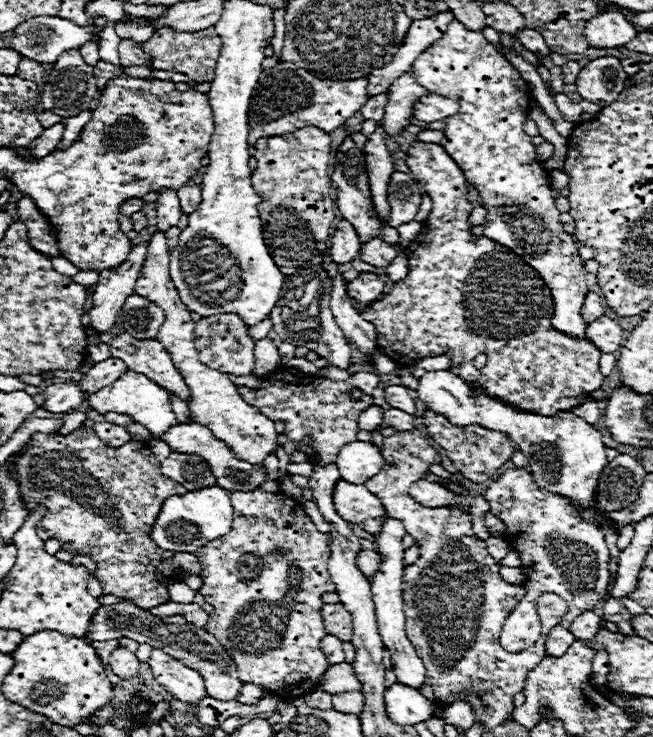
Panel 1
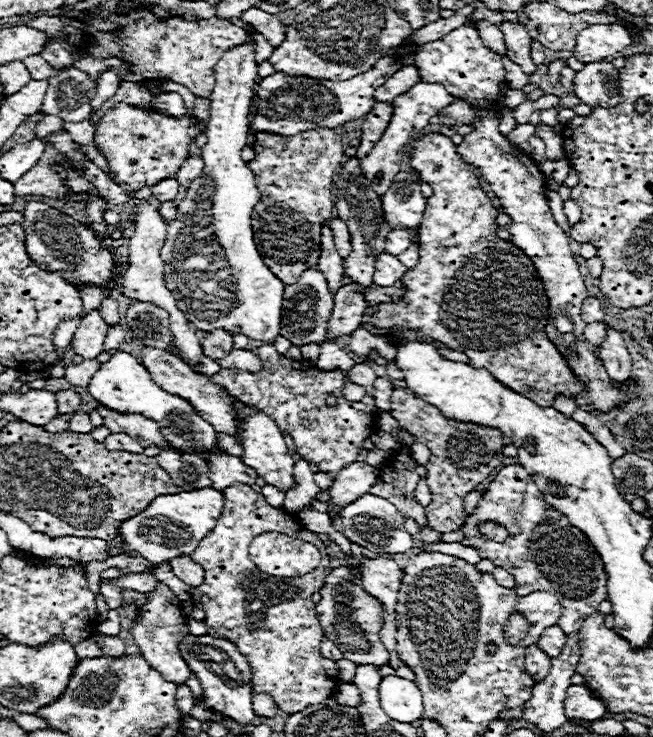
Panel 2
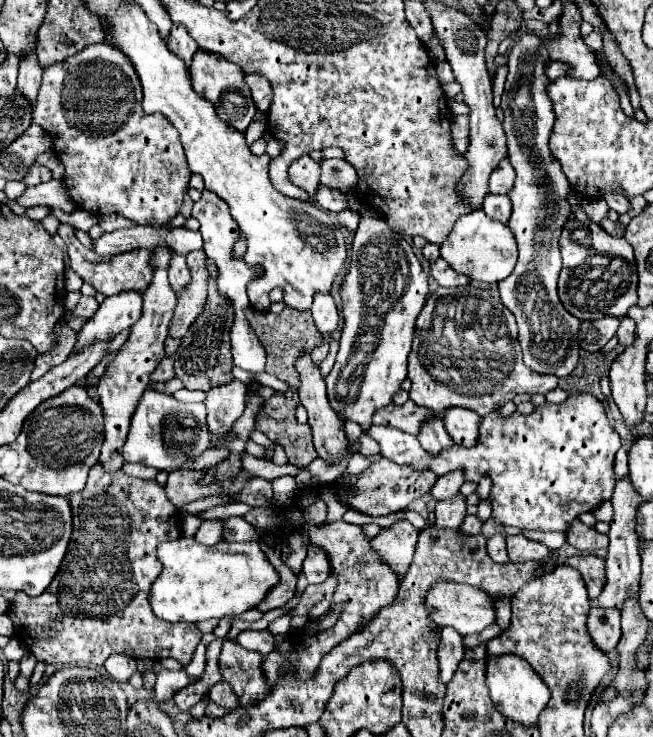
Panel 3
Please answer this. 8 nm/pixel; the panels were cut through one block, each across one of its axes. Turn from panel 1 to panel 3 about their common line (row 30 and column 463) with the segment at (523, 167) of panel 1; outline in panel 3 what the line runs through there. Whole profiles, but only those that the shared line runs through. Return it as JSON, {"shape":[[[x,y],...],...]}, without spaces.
{"shape":[[[592,394],[570,396],[562,404],[544,404],[538,406],[530,416],[522,416],[514,412],[508,418],[494,411],[480,420],[480,440],[472,448],[464,448],[454,444],[454,448],[446,448],[440,456],[432,456],[420,448],[416,436],[400,432],[396,428],[372,426],[368,434],[380,444],[380,454],[390,458],[396,464],[412,466],[414,470],[430,470],[436,476],[444,476],[448,472],[460,470],[464,472],[466,482],[478,482],[482,476],[490,476],[492,490],[492,520],[510,524],[516,528],[528,530],[552,530],[552,532],[568,532],[572,520],[580,514],[594,510],[602,502],[612,498],[614,492],[614,454],[620,450],[620,436],[610,426],[606,418],[604,404]]]}

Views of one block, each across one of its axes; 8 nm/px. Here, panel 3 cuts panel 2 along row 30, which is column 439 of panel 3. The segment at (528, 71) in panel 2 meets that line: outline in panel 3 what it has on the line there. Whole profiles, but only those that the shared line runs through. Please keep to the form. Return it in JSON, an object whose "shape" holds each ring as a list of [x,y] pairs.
{"shape":[[[460,494],[436,502],[436,526],[438,528],[458,528],[466,516],[466,502]]]}

